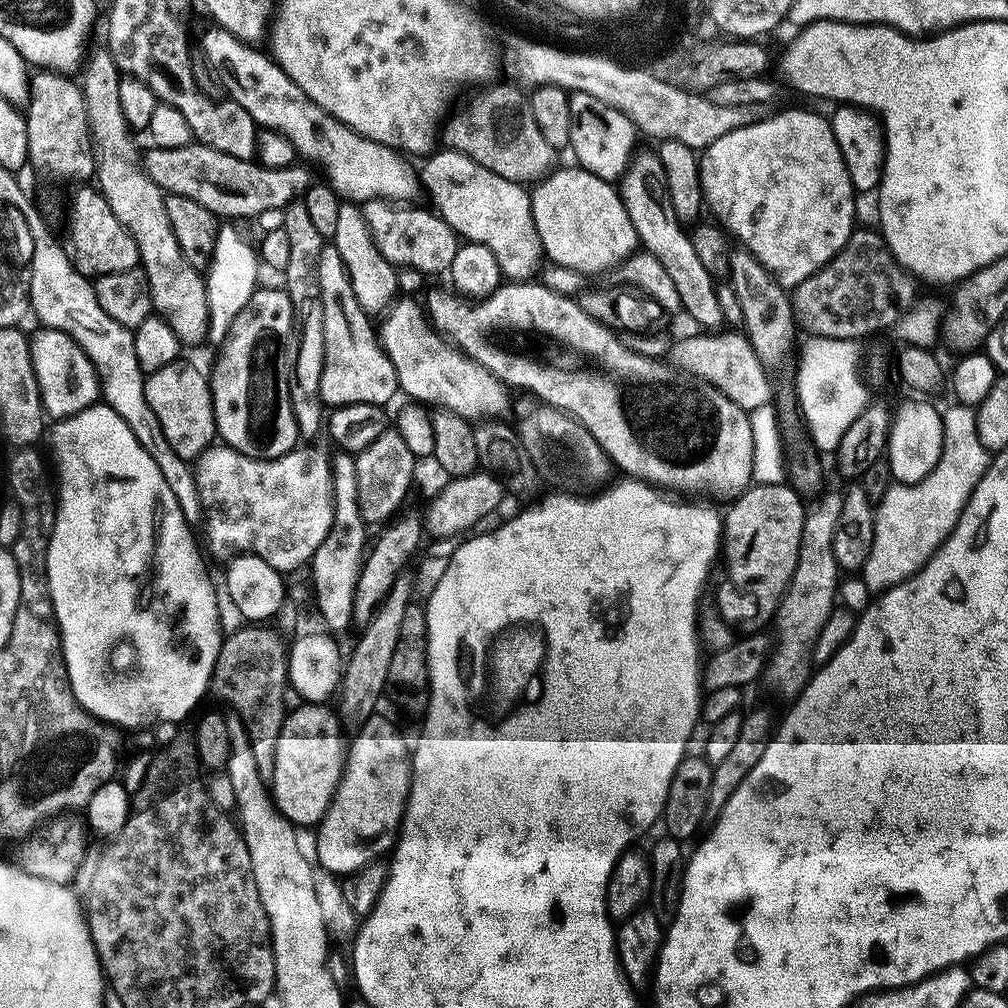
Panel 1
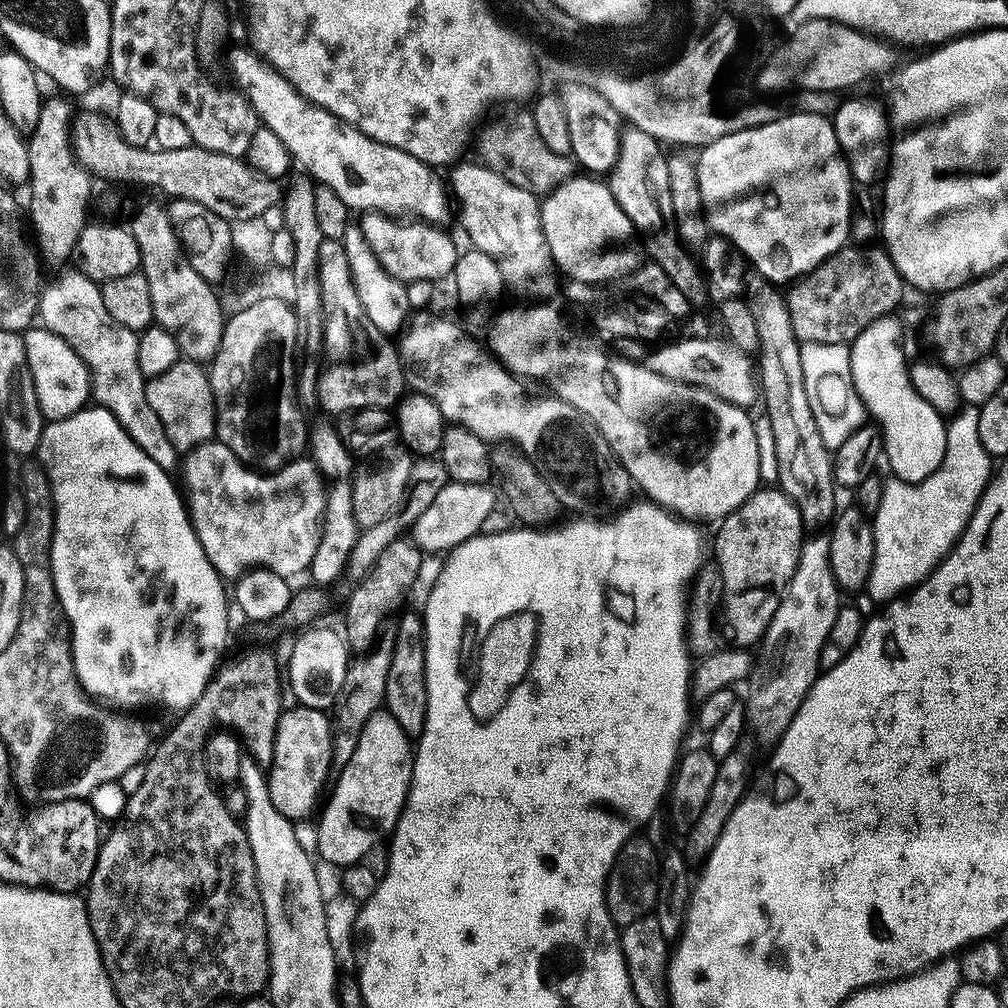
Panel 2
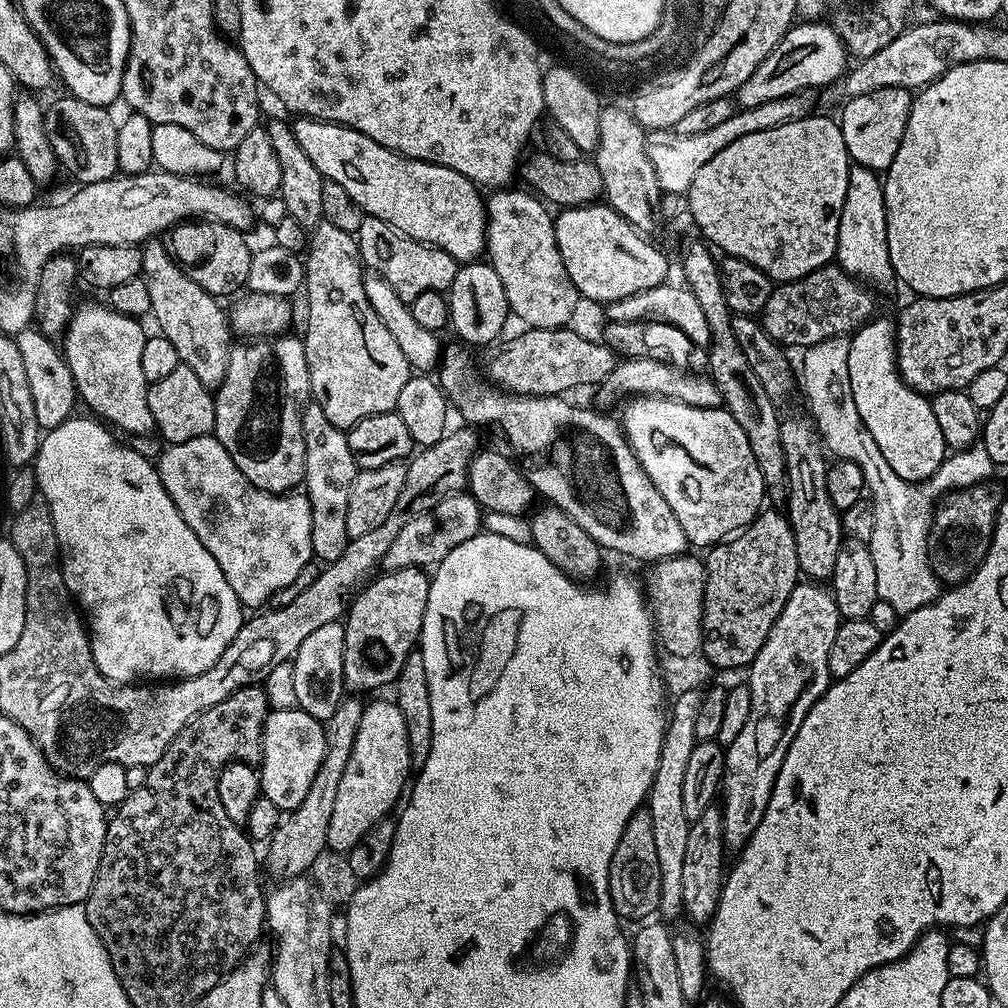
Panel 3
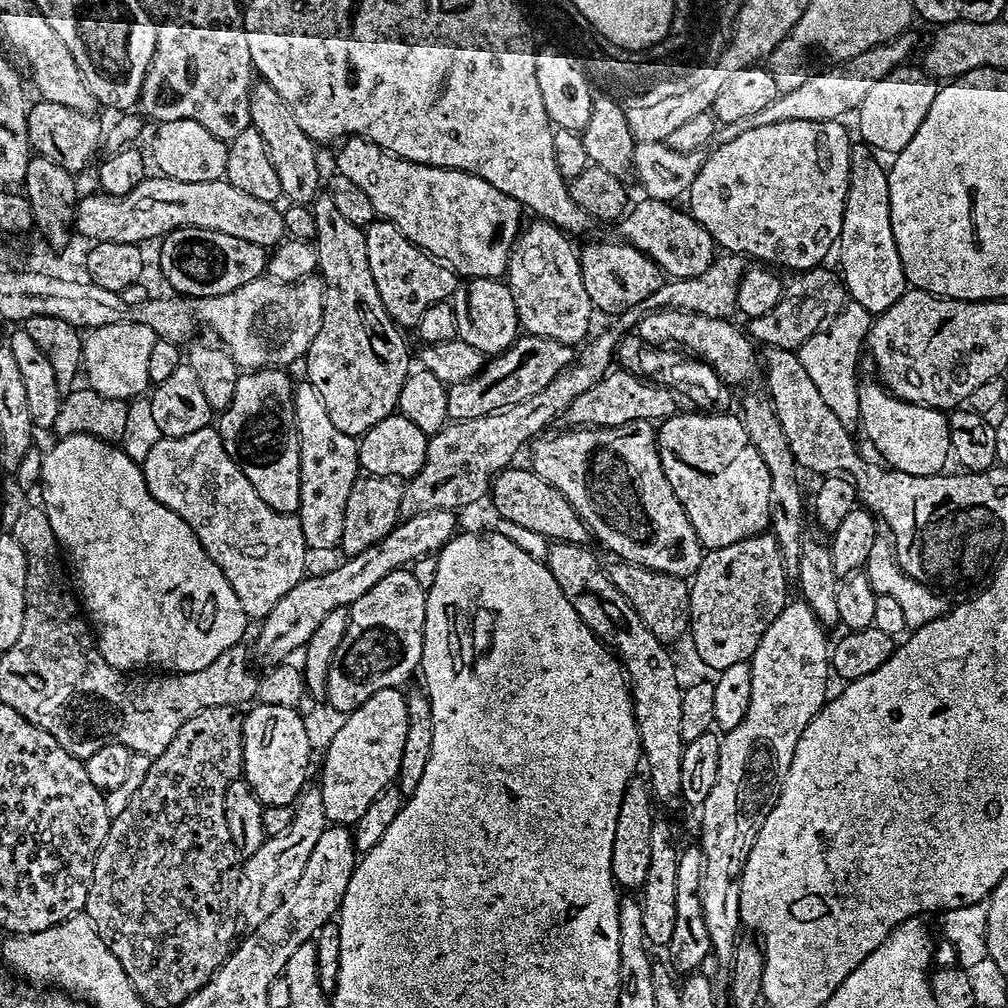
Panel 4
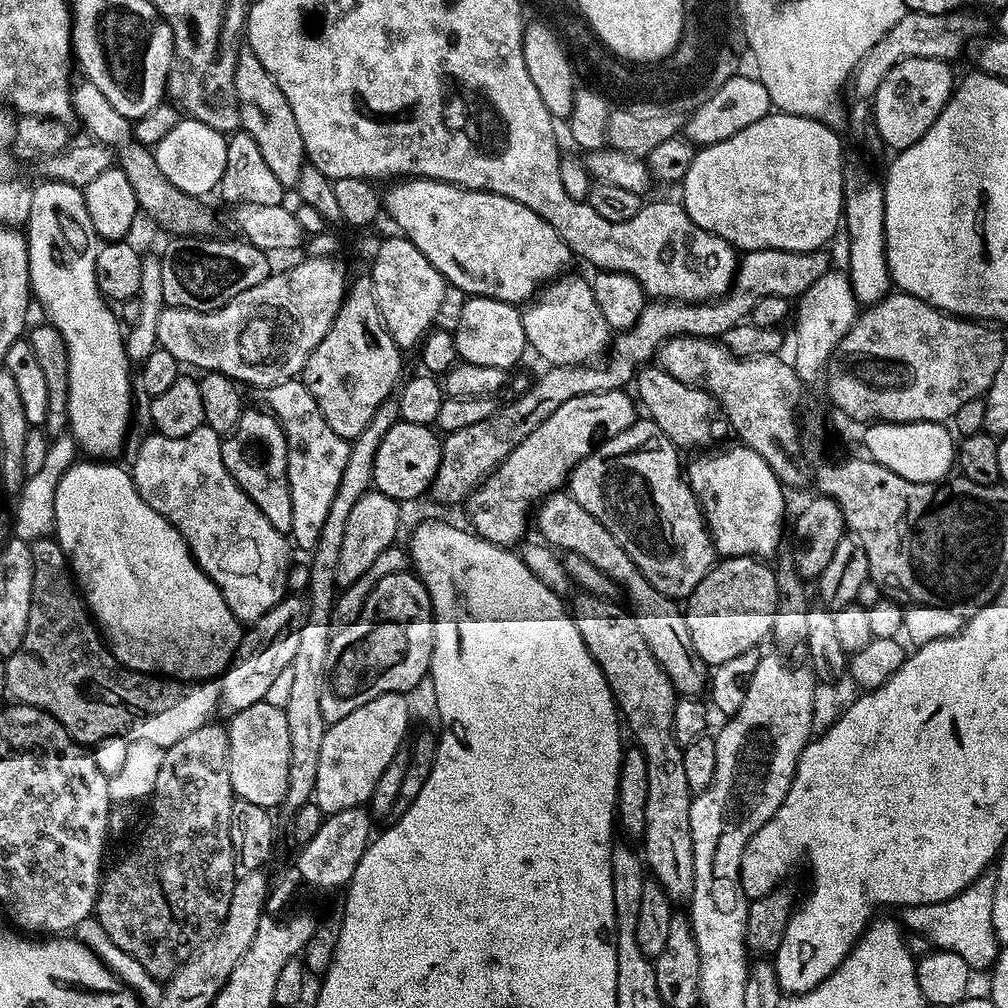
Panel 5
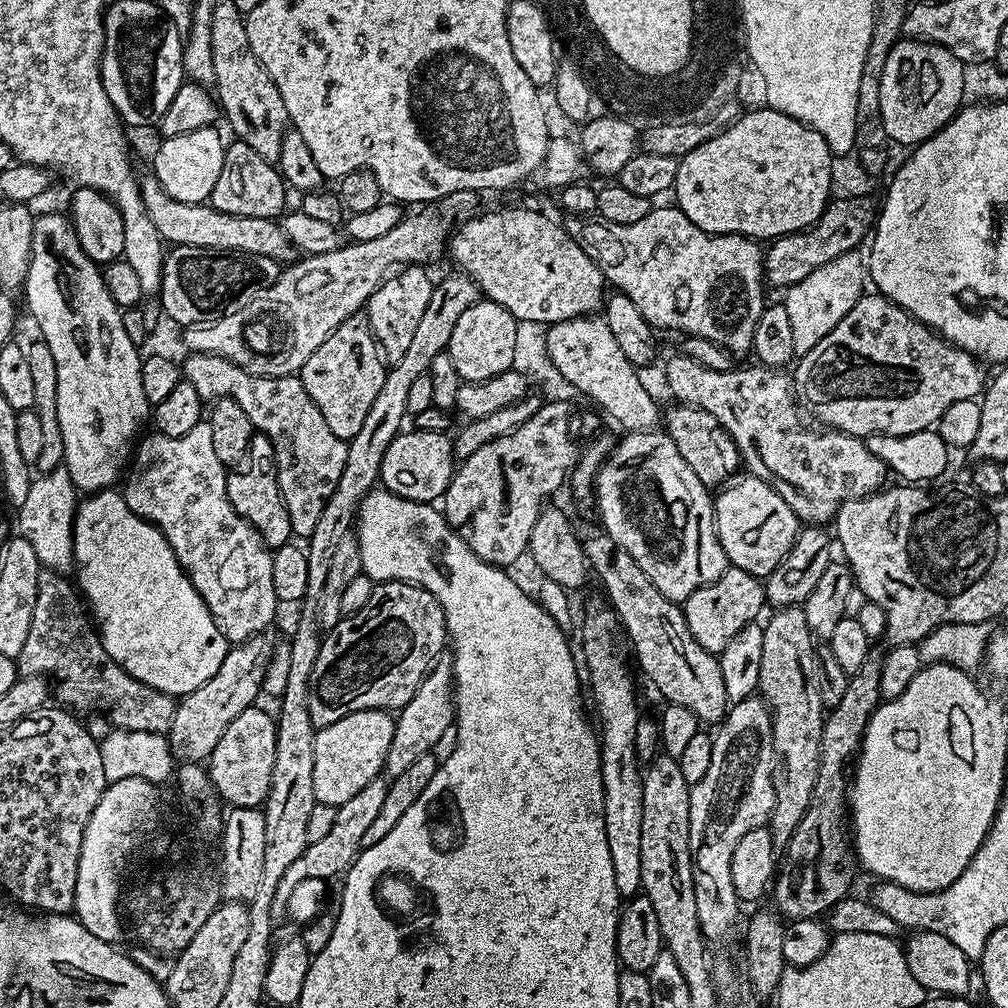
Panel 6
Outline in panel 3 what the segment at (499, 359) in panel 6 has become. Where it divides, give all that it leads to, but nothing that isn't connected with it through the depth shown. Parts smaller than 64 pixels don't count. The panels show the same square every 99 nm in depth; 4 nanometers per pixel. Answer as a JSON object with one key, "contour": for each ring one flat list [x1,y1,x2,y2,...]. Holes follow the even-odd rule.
{"contour":[[461,263,454,274,452,287,447,289,446,297,450,328,465,340,461,340,465,345,490,343,503,330,504,323,510,320,502,278,498,278,498,270,494,270,491,263]]}

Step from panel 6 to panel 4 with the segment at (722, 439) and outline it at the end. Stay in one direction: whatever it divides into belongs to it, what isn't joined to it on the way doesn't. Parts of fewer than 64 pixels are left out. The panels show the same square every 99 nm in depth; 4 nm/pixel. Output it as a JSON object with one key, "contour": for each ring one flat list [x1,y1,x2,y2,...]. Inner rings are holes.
{"contour":[[635,334,621,337,617,343,616,362,623,371,634,373,660,386,674,389,681,397,686,396,687,400,693,403,691,405,698,410,713,409,710,407,717,404,724,390,720,376,703,360,680,355,671,349,646,347,643,340]]}

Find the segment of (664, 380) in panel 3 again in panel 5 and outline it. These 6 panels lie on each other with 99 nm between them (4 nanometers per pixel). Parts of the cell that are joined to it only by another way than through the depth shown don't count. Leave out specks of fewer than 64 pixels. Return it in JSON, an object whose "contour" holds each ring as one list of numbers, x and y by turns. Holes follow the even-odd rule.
{"contour":[[615,388,609,392,582,394,578,398,570,398,570,402,562,402,562,406,558,406,558,410,554,410,554,414,550,414,550,418,546,418,546,422,542,422,538,430,530,430,530,434,526,434,526,438,522,438,522,442,518,442,518,446,510,450,508,457,497,468,493,468,486,479,468,495,467,523,471,531,497,546,519,545,525,539,524,531,530,528,530,513,534,505,551,492,561,491,569,483,576,463,588,457,598,442,614,438,636,423,638,404,632,396,628,397,628,394,627,391]]}

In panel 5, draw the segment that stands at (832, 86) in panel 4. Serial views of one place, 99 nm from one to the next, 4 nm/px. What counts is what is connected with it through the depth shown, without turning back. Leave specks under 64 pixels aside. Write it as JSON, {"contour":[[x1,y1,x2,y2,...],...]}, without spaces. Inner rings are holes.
{"contour":[[961,10,946,14,905,11,904,16,898,18,898,22,894,22,894,26,886,30,886,34,882,34,882,38,878,38,878,42,874,42,870,50,866,50,866,54,862,54,858,66,850,77,850,92,852,88,856,98,875,97,882,78,886,78,886,74,890,74,890,70,894,70,894,66,906,58,934,58,956,62,956,59,963,54,964,47,971,40,979,41,985,35,983,32,990,28,989,21,987,24,979,15,981,13,976,10]]}

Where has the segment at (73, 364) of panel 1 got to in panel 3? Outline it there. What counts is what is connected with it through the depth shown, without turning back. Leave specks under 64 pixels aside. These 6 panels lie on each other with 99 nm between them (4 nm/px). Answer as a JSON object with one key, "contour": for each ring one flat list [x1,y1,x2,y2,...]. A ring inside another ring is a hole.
{"contour":[[24,326,14,336,18,351,22,354,22,363,26,369,26,382,30,382,30,398,34,398,34,418,38,418,41,430,62,426,73,415,72,407,78,404,78,385,63,351,53,337,43,336,39,328]]}

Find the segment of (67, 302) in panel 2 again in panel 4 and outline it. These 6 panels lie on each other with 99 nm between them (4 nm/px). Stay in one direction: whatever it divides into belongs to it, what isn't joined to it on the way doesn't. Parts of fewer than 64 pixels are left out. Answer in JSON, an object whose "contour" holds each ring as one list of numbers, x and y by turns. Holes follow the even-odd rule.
{"contour":[[119,324,106,326,102,330,104,348,84,349,83,375,88,375,87,387,92,388,106,399,120,399,127,402,134,401,135,396,140,396,149,391,150,385,150,353,154,351,154,342,158,337,150,326,141,324]]}

